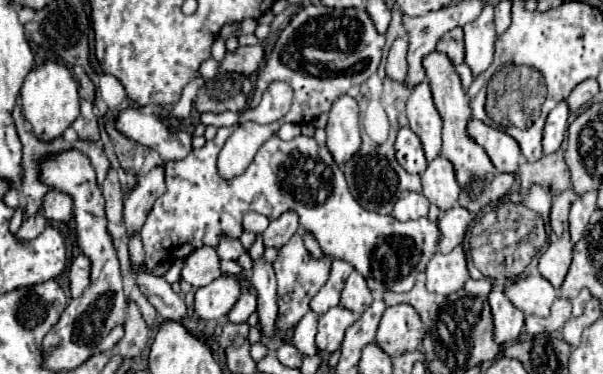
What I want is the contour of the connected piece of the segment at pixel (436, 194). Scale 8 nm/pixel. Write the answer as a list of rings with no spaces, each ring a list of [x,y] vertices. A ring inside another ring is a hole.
[[[437,157],[433,159],[425,173],[421,175],[423,181],[423,195],[437,205],[441,211],[451,209],[459,197],[459,183],[455,179],[455,167],[449,159]]]

